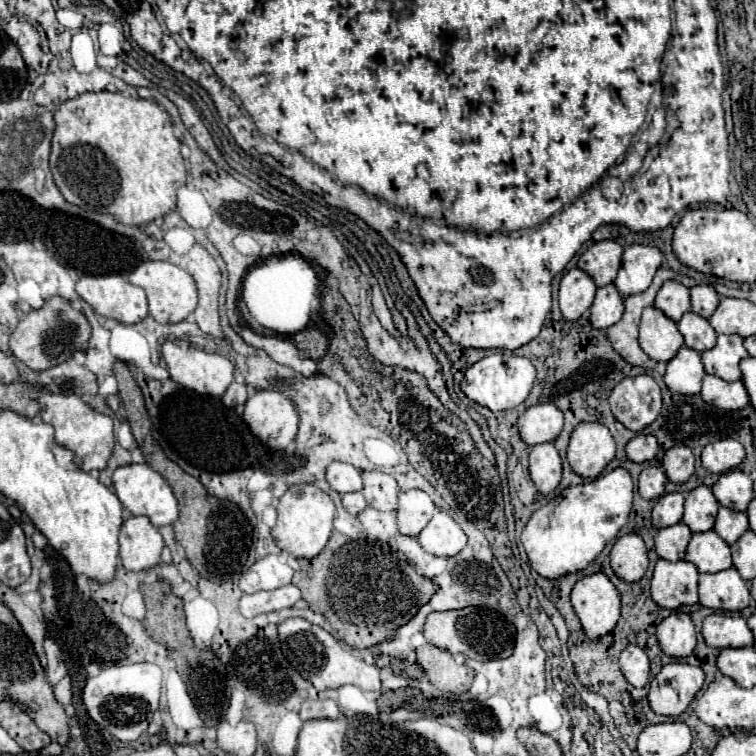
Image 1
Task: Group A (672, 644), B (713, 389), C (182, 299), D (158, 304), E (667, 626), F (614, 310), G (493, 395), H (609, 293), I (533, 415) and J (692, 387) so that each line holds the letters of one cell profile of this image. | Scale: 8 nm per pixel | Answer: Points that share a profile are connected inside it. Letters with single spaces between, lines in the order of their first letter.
A E
B
C D
F H
G
I
J

